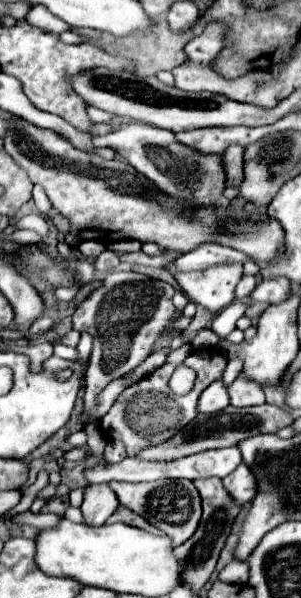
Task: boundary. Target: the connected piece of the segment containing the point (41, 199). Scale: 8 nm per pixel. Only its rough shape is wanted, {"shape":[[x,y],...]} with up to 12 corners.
{"shape":[[34,185],[32,198],[37,208],[47,214],[52,206],[42,187]]}

